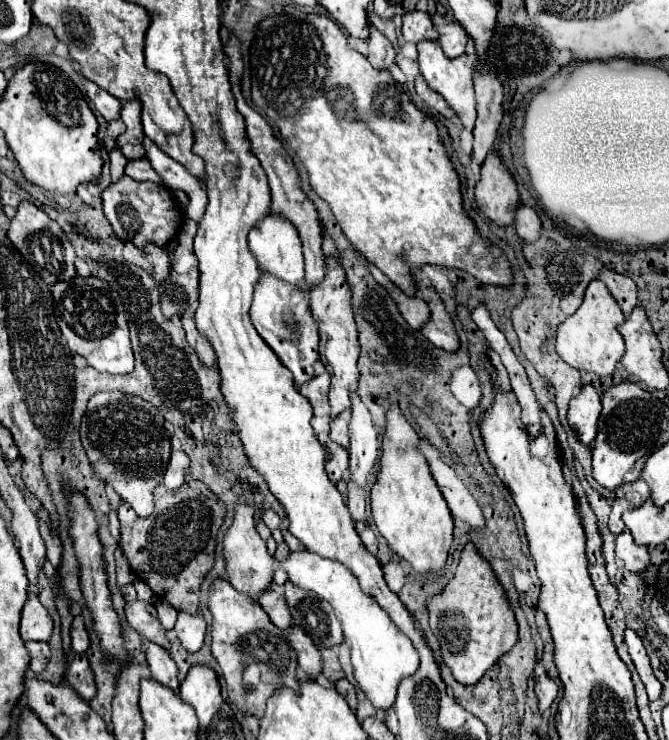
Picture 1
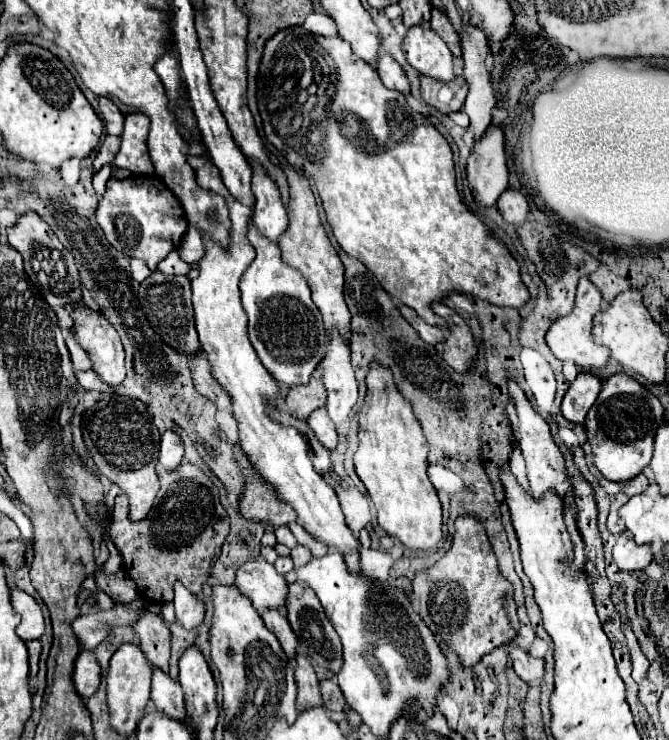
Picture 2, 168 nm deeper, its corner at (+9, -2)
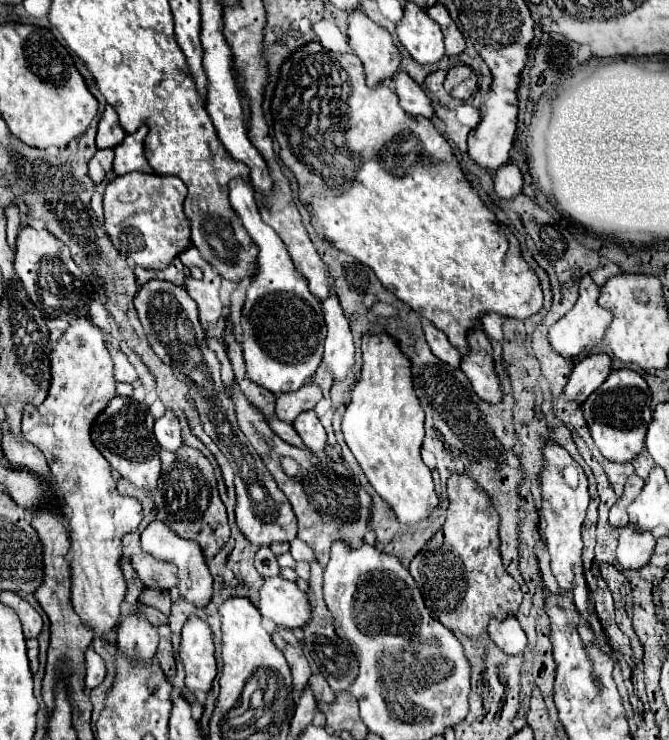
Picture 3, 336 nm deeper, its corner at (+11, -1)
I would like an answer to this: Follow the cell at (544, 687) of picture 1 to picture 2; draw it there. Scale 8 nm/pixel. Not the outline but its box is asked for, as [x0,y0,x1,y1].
[509,647,545,683]

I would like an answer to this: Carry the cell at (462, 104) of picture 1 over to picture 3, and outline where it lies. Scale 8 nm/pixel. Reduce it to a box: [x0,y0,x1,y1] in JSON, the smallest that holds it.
[397,2,445,64]

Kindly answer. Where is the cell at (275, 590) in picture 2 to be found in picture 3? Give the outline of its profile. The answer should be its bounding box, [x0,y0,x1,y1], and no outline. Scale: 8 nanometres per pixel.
[259,576,311,630]

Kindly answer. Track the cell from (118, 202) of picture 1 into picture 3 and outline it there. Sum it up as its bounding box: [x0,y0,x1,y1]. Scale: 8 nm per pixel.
[105,172,191,270]

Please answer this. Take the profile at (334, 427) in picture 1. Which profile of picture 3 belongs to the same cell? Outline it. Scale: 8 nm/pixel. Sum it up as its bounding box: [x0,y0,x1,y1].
[293,410,327,452]

